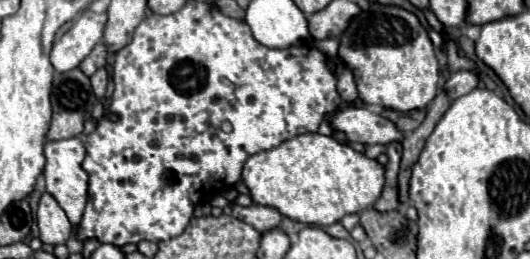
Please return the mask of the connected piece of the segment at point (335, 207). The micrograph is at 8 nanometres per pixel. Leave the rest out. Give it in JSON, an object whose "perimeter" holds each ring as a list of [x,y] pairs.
{"perimeter":[[[316,132],[294,136],[276,148],[250,156],[244,164],[242,180],[256,204],[272,206],[282,216],[302,224],[330,226],[346,214],[360,214],[372,206],[382,194],[384,174],[378,160]]]}

